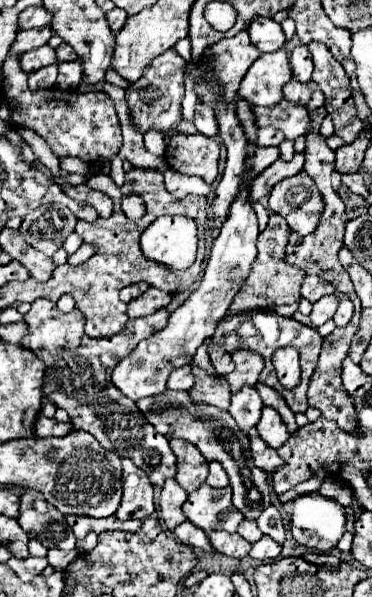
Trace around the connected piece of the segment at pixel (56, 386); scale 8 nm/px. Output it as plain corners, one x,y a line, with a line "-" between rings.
39,298
31,304
29,314
23,316
29,334
21,340
21,346
35,352
35,356
47,364
47,400
55,402
59,408
65,408
71,424
77,430
93,434
101,446
107,450
117,450
121,458
131,458
135,466
147,472
153,486
163,486
167,478
175,476
175,454
169,448
169,440
145,420
135,402
131,402
113,386
111,372
119,360
129,356
143,338
149,338
157,330
165,328
167,320
167,310
159,310
157,314
129,320
127,326
111,338
89,338
85,334
85,318
79,310
61,314
55,302

